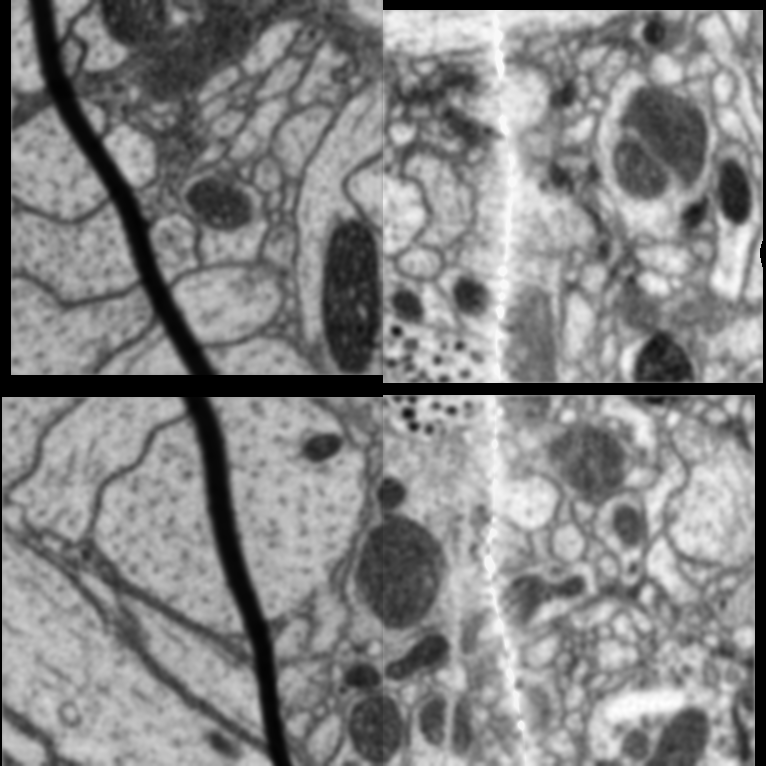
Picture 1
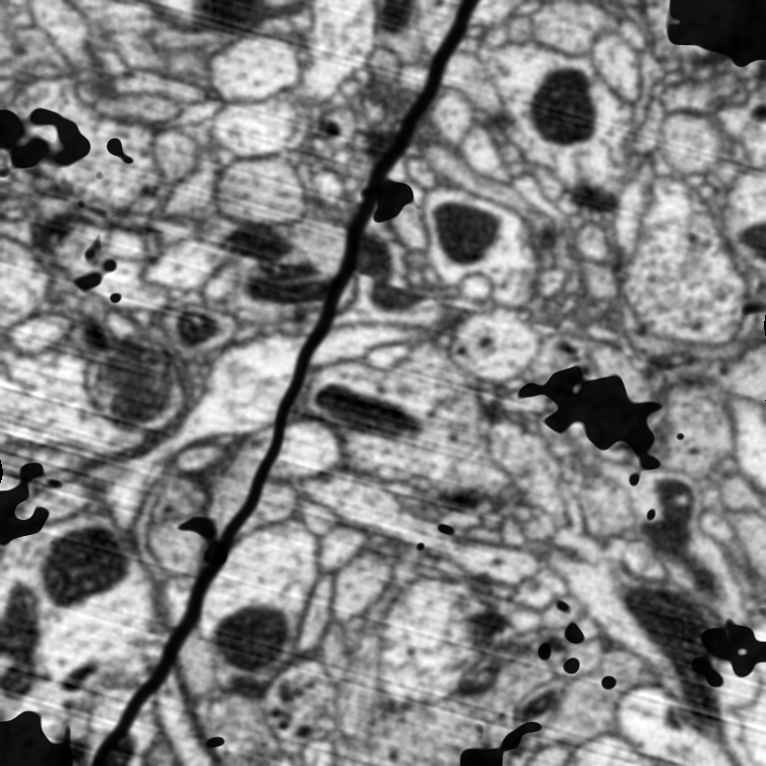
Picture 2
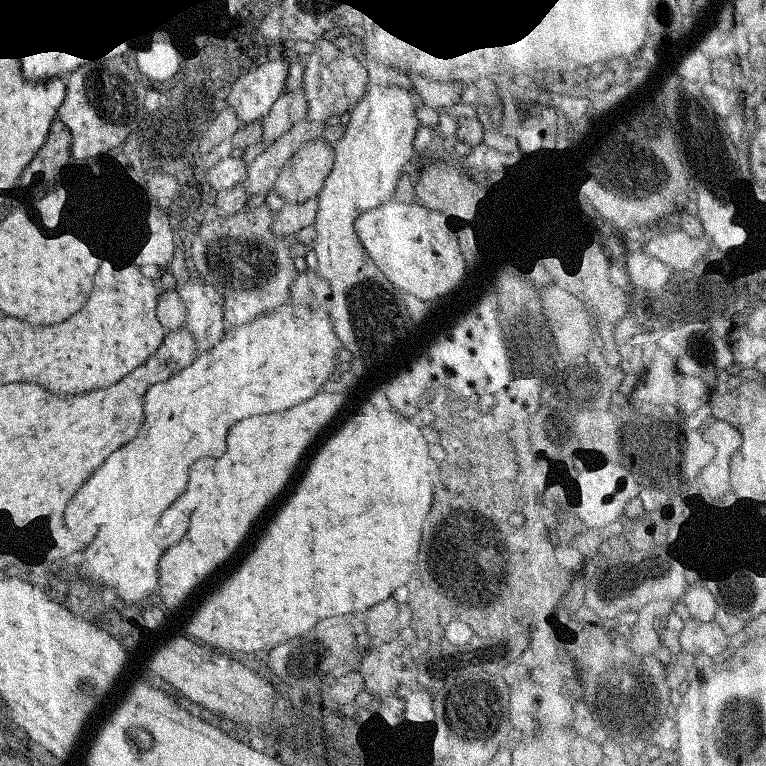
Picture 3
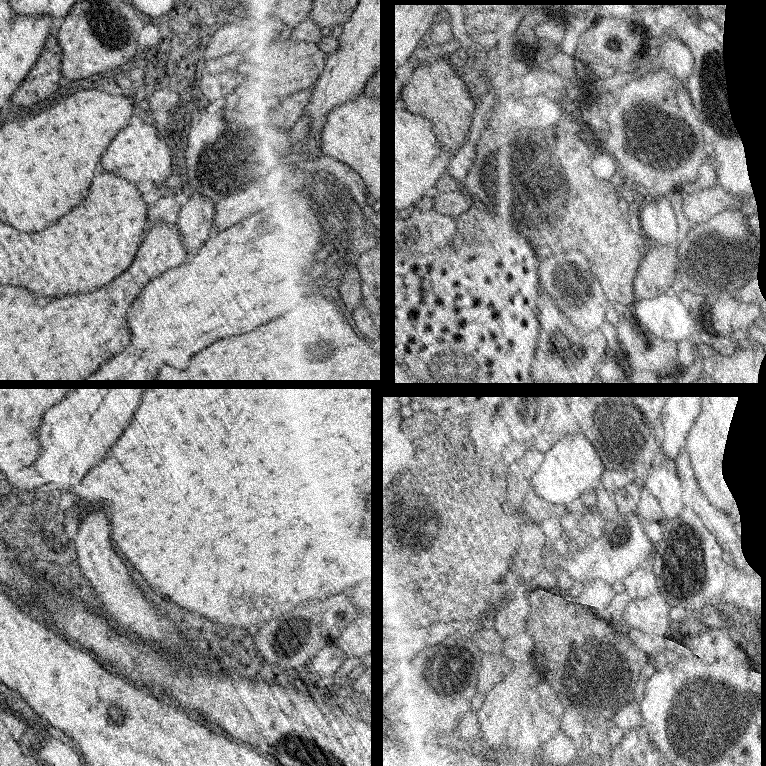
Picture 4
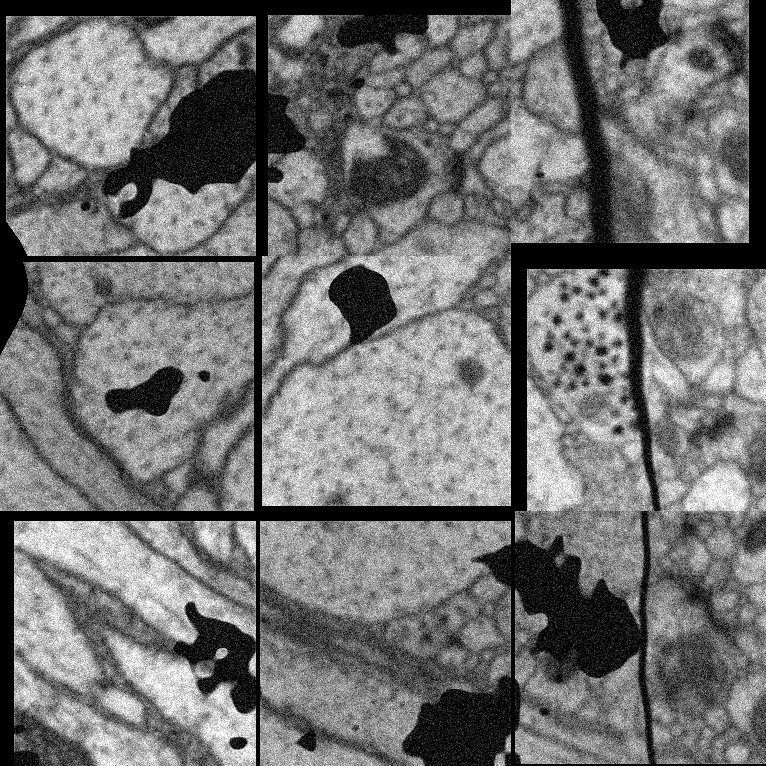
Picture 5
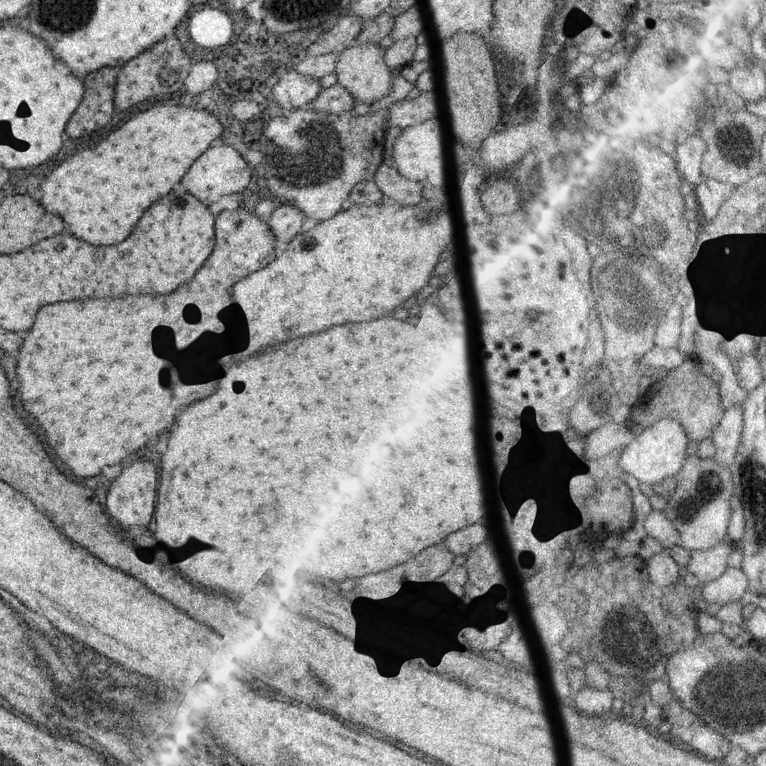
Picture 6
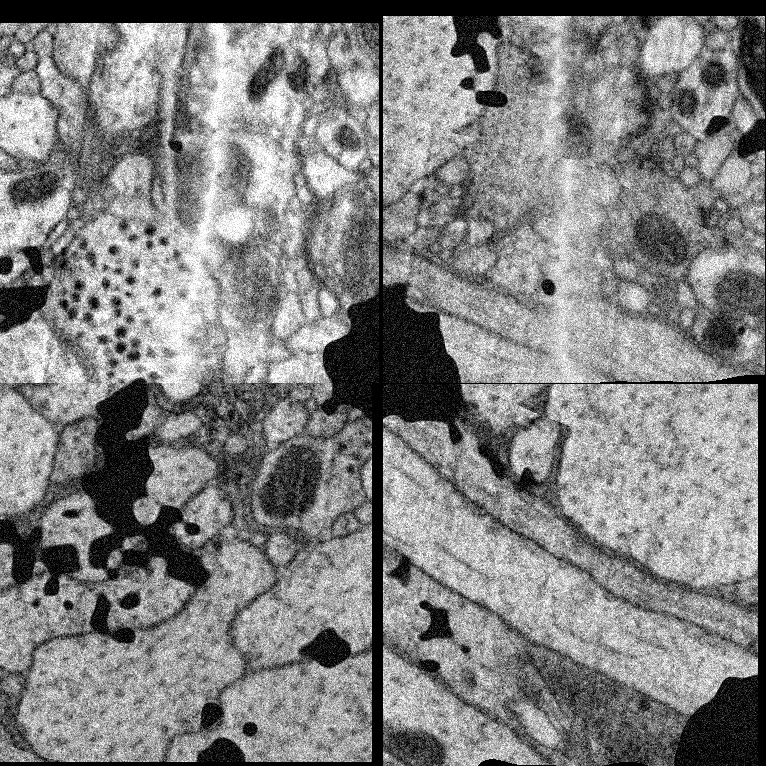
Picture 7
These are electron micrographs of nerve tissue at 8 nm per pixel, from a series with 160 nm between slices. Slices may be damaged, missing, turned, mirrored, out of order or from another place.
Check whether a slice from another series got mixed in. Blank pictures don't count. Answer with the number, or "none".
2

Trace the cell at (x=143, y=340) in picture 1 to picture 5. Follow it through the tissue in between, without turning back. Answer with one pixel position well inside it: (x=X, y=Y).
(x=420, y=264)

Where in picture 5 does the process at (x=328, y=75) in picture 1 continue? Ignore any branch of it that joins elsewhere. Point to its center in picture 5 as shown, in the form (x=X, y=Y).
(x=504, y=50)

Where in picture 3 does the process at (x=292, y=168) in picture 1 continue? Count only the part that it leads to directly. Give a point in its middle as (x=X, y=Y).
(x=301, y=178)

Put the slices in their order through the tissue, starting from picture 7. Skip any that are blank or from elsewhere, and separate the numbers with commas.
7, 6, 5, 4, 3, 1

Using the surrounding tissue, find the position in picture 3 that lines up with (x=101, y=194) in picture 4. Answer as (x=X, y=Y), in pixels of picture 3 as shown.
(x=120, y=281)

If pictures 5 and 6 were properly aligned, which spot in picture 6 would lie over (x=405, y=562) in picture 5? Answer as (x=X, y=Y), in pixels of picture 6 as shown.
(x=370, y=520)

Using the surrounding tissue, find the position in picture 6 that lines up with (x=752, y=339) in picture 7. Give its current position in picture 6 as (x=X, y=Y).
(x=724, y=734)

